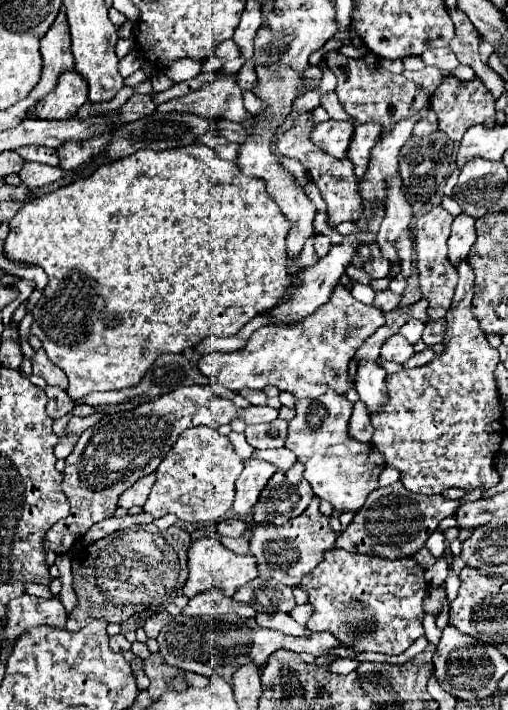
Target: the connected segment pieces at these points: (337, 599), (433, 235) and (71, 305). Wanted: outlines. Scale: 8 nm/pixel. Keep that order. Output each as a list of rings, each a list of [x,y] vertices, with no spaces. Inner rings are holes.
[[[344,549],[326,551],[324,561],[300,581],[300,587],[306,589],[308,603],[314,607],[314,615],[306,627],[310,631],[332,633],[340,639],[342,647],[358,653],[376,651],[400,655],[424,635],[422,599],[426,597],[428,583],[424,579],[424,569],[414,557],[390,561],[368,553],[348,553]],[[348,633],[356,637],[350,641]]]
[[[434,207],[430,213],[426,213],[424,217],[418,219],[416,229],[414,229],[414,235],[416,235],[414,245],[416,245],[418,271],[420,271],[420,289],[424,293],[424,299],[430,301],[430,307],[428,307],[430,319],[440,319],[446,315],[446,311],[452,303],[456,283],[458,283],[458,273],[446,257],[446,241],[450,235],[450,225],[452,225],[452,215],[442,207]]]
[[[204,143],[168,149],[168,151],[152,151],[144,149],[124,159],[118,159],[110,165],[100,165],[94,175],[86,179],[72,181],[48,195],[36,197],[26,203],[10,221],[10,233],[4,241],[4,255],[14,261],[24,261],[30,265],[38,265],[48,275],[48,285],[44,289],[44,297],[32,309],[34,325],[32,335],[42,341],[42,347],[48,359],[58,365],[68,377],[68,395],[78,401],[94,391],[112,391],[134,387],[144,373],[150,369],[152,361],[164,353],[184,353],[194,349],[204,337],[230,337],[236,335],[248,321],[252,321],[264,309],[270,309],[280,301],[282,293],[290,287],[288,273],[288,253],[286,253],[286,235],[288,235],[288,219],[282,215],[280,207],[268,197],[264,181],[256,181],[240,173],[234,161],[224,161]]]

